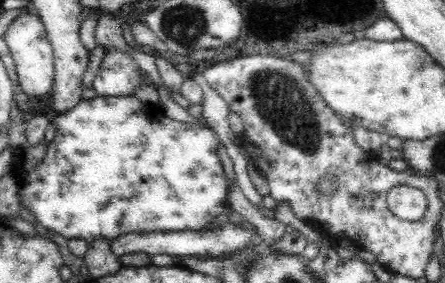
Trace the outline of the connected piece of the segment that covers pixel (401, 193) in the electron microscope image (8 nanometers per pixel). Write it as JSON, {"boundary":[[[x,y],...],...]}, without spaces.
{"boundary":[[[408,185],[392,187],[387,192],[387,201],[391,212],[403,221],[416,222],[428,210],[426,195]]]}

